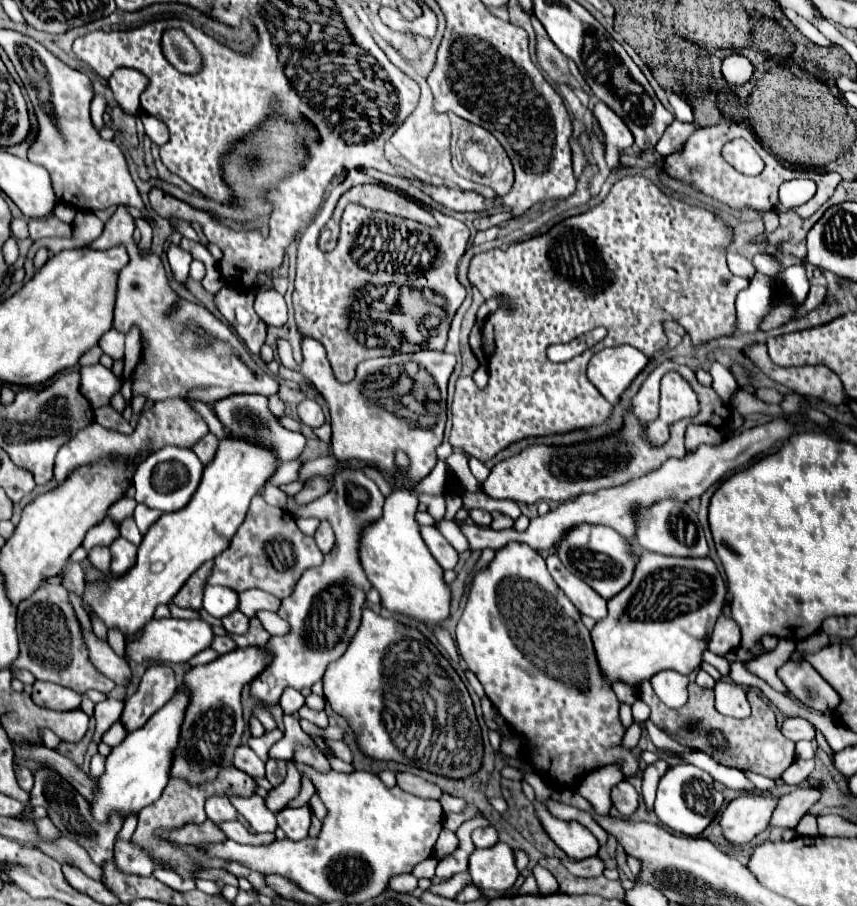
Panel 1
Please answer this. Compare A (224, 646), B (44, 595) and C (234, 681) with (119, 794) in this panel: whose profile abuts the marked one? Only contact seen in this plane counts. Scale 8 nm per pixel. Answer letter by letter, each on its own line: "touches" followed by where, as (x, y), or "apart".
A: apart
B: apart
C: touches (180, 729)

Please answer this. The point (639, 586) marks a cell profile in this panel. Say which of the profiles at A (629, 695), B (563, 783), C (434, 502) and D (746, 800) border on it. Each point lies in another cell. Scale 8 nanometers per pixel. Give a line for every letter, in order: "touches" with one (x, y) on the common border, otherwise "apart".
A: touches (624, 681)
B: touches (598, 660)
C: apart
D: apart

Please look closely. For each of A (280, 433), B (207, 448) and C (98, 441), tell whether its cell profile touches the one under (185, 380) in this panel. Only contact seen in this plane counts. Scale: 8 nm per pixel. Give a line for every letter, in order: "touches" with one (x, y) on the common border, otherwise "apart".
A: touches (240, 394)
B: touches (215, 435)
C: touches (191, 407)

